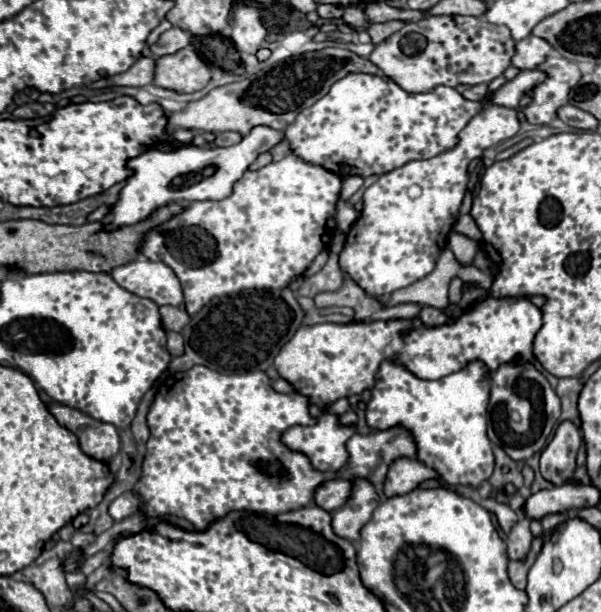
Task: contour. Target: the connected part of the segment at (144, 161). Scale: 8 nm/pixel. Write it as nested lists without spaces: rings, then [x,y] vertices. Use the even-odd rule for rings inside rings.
[[[260,124],[254,126],[250,134],[246,134],[236,146],[230,148],[198,148],[192,144],[176,142],[174,152],[148,150],[128,162],[134,174],[126,180],[126,186],[120,192],[120,200],[112,206],[112,220],[106,222],[106,226],[126,226],[132,222],[140,222],[140,218],[148,218],[148,214],[156,210],[156,206],[164,206],[168,202],[222,200],[232,192],[232,184],[244,176],[248,166],[260,154],[268,152],[282,140],[284,134],[280,130]]]

